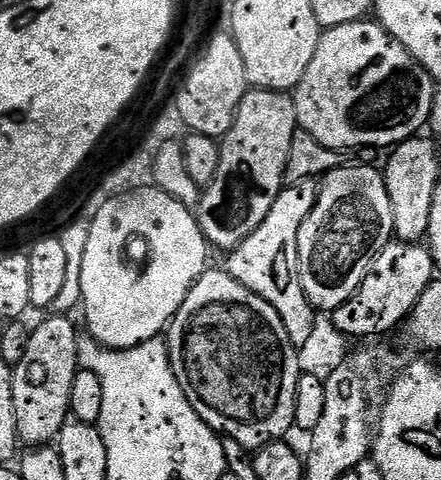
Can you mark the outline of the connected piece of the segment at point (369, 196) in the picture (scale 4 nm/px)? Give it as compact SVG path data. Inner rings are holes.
M347 164L319 181L314 210L298 230L302 290L313 308L324 314L355 296L374 258L394 240L394 210L390 210L383 171L368 164Z

